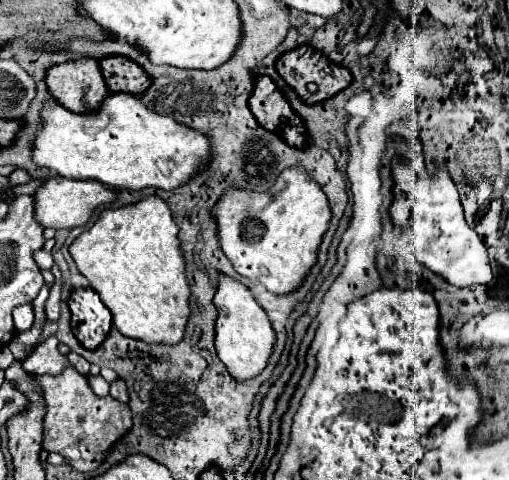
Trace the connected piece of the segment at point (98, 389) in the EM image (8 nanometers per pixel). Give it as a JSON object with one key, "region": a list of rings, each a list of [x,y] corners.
{"region":[[[88,374],[88,384],[90,384],[90,388],[96,396],[106,396],[108,394],[108,382],[100,374],[98,376]]]}

